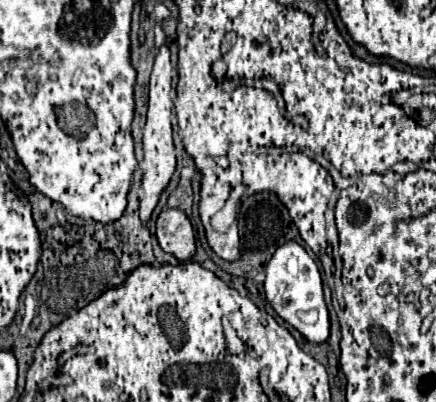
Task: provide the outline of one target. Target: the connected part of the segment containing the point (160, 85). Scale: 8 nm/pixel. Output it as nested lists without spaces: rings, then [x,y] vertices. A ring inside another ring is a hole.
[[[166,46],[160,48],[160,54],[156,56],[154,70],[150,76],[150,104],[146,114],[146,126],[142,134],[142,150],[144,150],[144,174],[142,174],[142,194],[139,200],[139,217],[146,223],[160,198],[160,192],[166,188],[170,176],[176,168],[176,154],[174,154],[174,142],[172,142],[172,76],[170,76],[170,52]]]

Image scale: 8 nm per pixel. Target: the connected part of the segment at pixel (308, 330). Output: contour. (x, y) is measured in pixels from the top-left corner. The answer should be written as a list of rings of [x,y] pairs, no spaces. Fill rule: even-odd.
[[[288,242],[280,246],[272,260],[266,266],[266,300],[276,310],[276,314],[286,320],[290,326],[294,326],[300,334],[306,336],[312,344],[322,344],[330,338],[330,316],[324,302],[322,292],[322,278],[316,262],[310,258],[310,254],[296,242]],[[306,318],[314,318],[310,324],[306,324]]]

